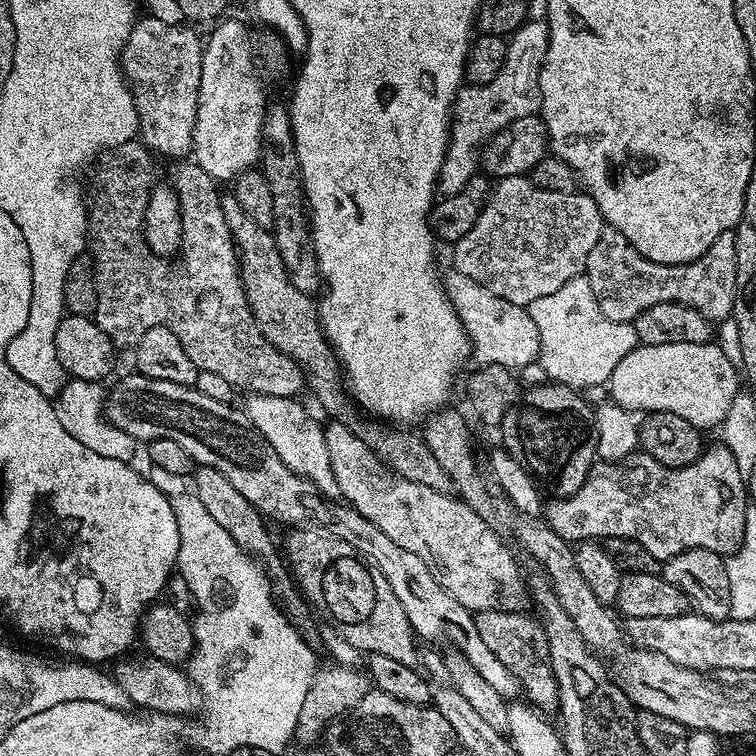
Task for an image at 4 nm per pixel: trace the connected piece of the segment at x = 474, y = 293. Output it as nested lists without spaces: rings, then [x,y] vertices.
[[[455,270],[449,271],[449,276],[445,275],[442,283],[458,318],[464,323],[468,341],[473,346],[471,359],[477,360],[477,365],[497,364],[519,370],[527,364],[537,363],[540,355],[538,326],[534,326],[534,318],[530,318],[527,307],[506,302]]]

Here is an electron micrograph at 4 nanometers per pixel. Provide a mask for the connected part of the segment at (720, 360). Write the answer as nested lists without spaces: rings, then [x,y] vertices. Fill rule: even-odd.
[[[716,342],[706,343],[663,343],[659,346],[653,344],[638,344],[636,348],[626,354],[614,368],[614,373],[608,380],[606,388],[610,390],[609,399],[616,405],[633,414],[647,414],[662,412],[677,414],[685,418],[695,428],[707,430],[721,427],[728,411],[732,407],[735,396],[740,393],[742,380],[737,365],[734,365]]]

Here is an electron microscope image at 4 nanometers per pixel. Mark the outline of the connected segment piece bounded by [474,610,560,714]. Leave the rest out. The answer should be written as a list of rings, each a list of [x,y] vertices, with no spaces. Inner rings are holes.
[[[480,610],[475,613],[476,628],[475,635],[478,637],[479,643],[486,646],[486,650],[490,650],[490,654],[494,654],[494,658],[498,658],[498,662],[502,662],[502,666],[506,666],[506,670],[510,670],[510,674],[514,674],[514,678],[520,684],[523,695],[526,697],[527,703],[531,707],[539,710],[544,714],[552,714],[560,707],[560,695],[558,694],[558,682],[554,678],[554,670],[552,669],[552,659],[550,658],[550,646],[548,639],[544,633],[544,626],[540,623],[535,615],[527,616],[524,610]]]

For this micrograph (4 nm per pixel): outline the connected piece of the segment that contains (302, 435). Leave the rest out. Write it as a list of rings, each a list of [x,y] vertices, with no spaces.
[[[258,396],[247,397],[248,421],[264,436],[270,446],[274,446],[274,454],[286,462],[286,466],[295,476],[304,476],[311,482],[320,495],[325,498],[340,496],[338,482],[334,472],[330,470],[330,454],[326,451],[326,440],[323,427],[308,417],[308,412],[299,403],[299,399],[291,396]]]

